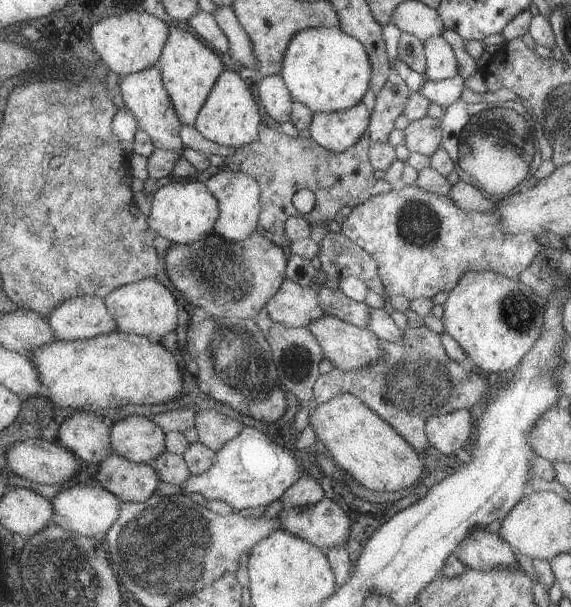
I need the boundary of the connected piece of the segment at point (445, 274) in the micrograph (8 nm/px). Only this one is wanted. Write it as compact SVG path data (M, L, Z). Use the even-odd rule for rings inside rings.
M394 185L389 192L369 197L366 201L354 206L348 217L339 217L338 220L341 227L341 232L347 238L350 238L350 241L353 241L356 245L359 245L364 251L366 251L366 253L369 253L372 256L372 259L377 263L377 276L383 285L384 293L388 296L402 295L402 297L405 297L408 302L416 298L431 299L440 292L449 292L458 283L458 280L462 277L462 275L464 275L464 272L467 271L496 272L502 274L503 276L509 277L510 279L516 280L522 269L524 269L527 265L530 265L531 259L534 256L541 255L540 251L544 249L534 240L533 235L525 233L502 233L499 228L498 218L492 212L467 213L462 211L457 205L454 205L454 202L448 196L431 194L430 192L421 190L413 185Z

